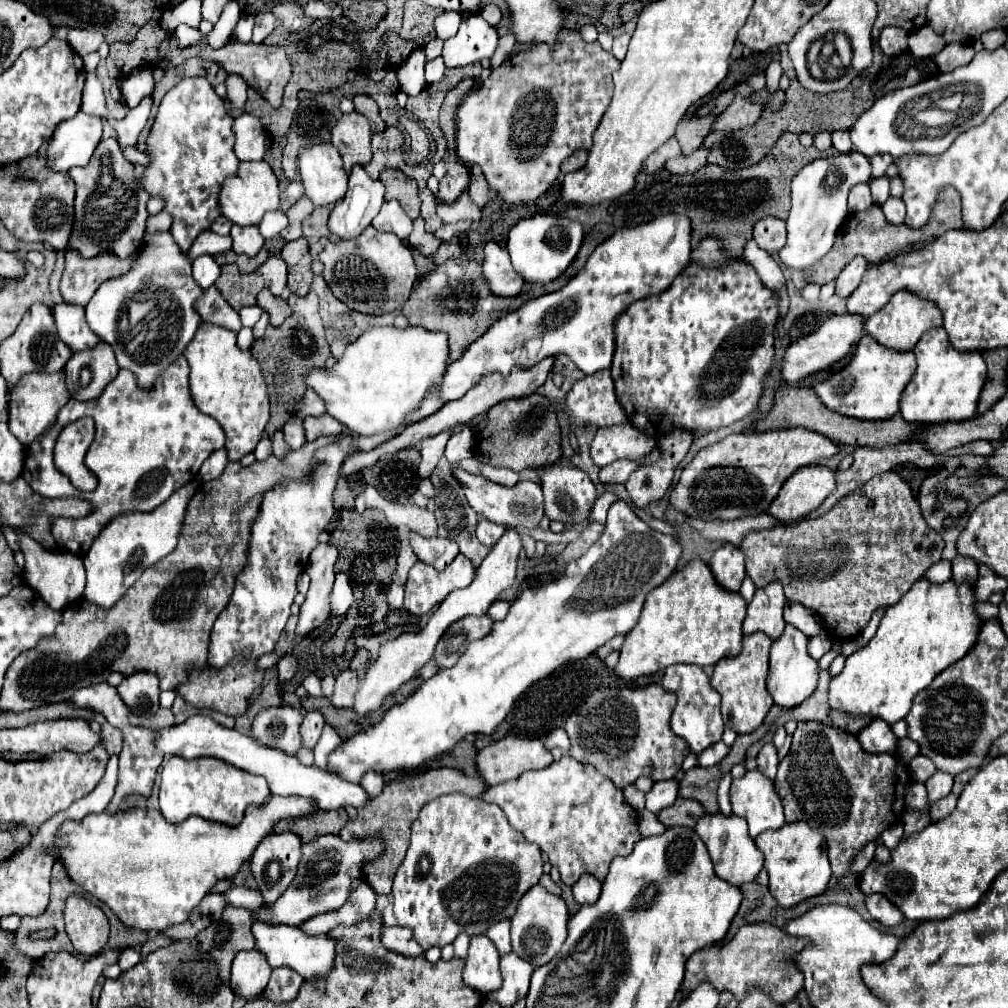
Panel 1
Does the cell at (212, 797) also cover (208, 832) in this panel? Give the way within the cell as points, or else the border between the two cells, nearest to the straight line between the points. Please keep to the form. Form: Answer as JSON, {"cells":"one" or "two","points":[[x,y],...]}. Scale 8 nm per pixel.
{"cells":"two","points":[[182,821],[185,821],[185,819],[188,819],[191,816],[197,816],[206,819],[206,822],[220,823],[222,824],[222,826],[237,827]]}

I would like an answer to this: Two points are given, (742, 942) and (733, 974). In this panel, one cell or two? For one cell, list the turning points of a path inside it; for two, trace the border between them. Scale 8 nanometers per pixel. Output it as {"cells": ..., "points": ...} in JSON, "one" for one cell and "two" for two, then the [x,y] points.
{"cells":"one","points":[[732,966]]}

